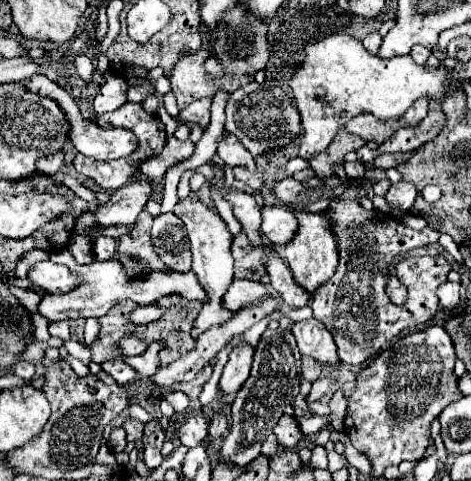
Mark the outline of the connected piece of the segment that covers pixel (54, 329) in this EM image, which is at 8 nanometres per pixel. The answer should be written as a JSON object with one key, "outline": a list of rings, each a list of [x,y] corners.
{"outline":[[[67,321],[49,324],[48,331],[53,337],[58,337],[62,340],[70,339],[70,329]]]}

